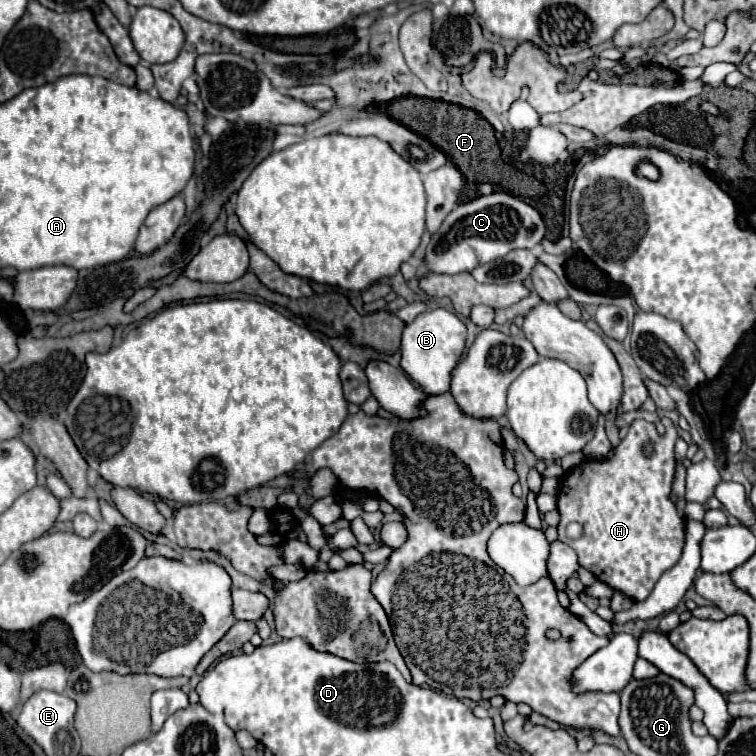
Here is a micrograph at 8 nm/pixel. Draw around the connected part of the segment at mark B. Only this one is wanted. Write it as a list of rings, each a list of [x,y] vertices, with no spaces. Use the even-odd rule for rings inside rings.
[[[433,309],[423,311],[405,325],[401,335],[401,367],[409,375],[411,381],[415,381],[425,395],[437,395],[449,391],[451,381],[451,369],[457,365],[463,349],[465,349],[465,337],[467,329],[463,321],[447,311],[447,309]]]

